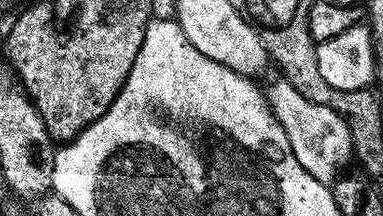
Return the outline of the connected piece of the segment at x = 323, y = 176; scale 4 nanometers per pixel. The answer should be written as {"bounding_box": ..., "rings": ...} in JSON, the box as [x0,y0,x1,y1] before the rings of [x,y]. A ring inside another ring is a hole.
{"bounding_box":[265,77,354,185],"rings":[[[277,77],[265,91],[265,99],[273,110],[273,116],[283,125],[283,133],[287,133],[287,141],[291,145],[291,153],[295,153],[295,161],[315,177],[317,183],[332,185],[343,175],[344,168],[354,162],[351,129],[347,129],[347,121],[335,113],[335,109],[327,109],[327,105],[315,105],[315,101],[307,101],[295,85],[291,85],[283,77]]]}

